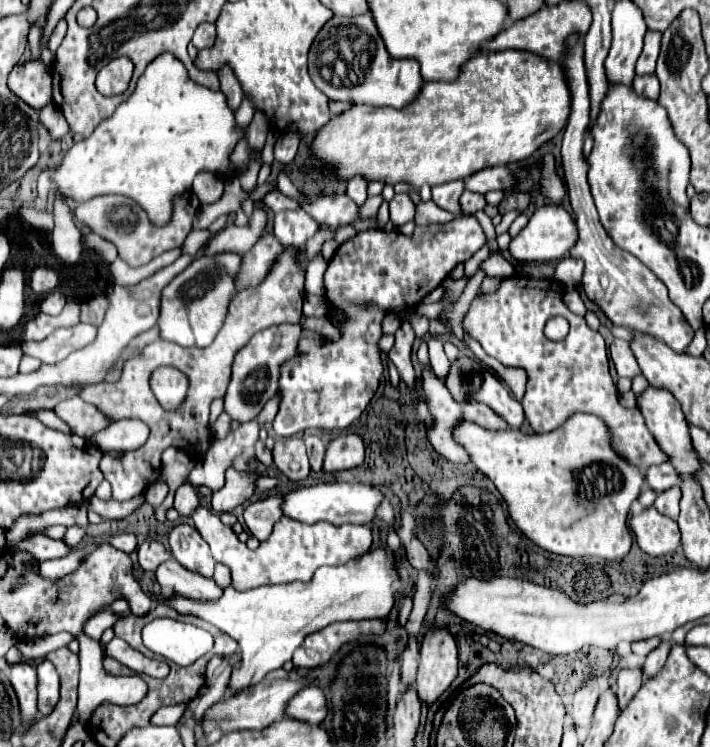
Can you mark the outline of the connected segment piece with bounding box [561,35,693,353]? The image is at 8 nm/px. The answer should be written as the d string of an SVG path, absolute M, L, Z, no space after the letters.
M577 35L567 39L567 53L561 65L565 67L569 89L573 93L573 111L571 111L571 117L563 135L561 157L563 157L563 167L565 167L569 199L571 199L571 205L577 217L577 227L579 227L579 241L569 253L571 257L583 259L585 263L583 279L581 279L583 291L597 307L601 307L601 311L613 325L627 327L641 335L657 337L659 341L667 343L673 351L685 353L687 345L693 339L693 329L689 327L689 323L685 323L685 317L669 299L665 283L657 275L653 275L653 271L647 269L637 257L629 255L627 251L621 251L611 241L611 237L601 227L593 197L589 193L587 161L581 153L583 135L589 129L589 87L587 87L587 73L585 73L585 63L583 63L583 43Z

